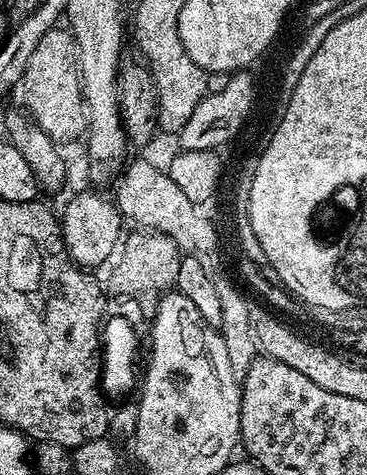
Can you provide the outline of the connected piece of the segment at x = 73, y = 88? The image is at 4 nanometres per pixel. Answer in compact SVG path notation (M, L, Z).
M56 28L41 36L33 56L29 56L29 64L25 64L22 89L26 113L50 138L82 139L86 135L87 103L83 101L83 81L79 75L79 49L70 29Z

